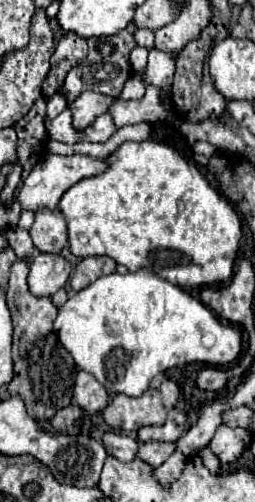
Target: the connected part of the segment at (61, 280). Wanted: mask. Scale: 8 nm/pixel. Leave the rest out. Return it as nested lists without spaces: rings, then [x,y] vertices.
[[[36,254],[28,274],[30,292],[36,296],[52,296],[68,282],[70,270],[72,266],[62,254]]]

